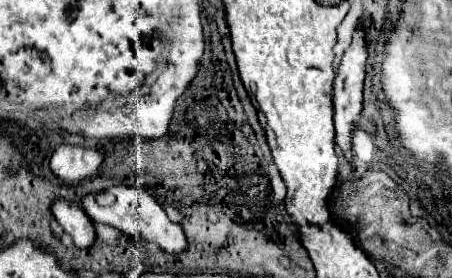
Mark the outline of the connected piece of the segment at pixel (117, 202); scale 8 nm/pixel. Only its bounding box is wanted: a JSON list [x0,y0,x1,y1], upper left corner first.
[80,185,186,253]

